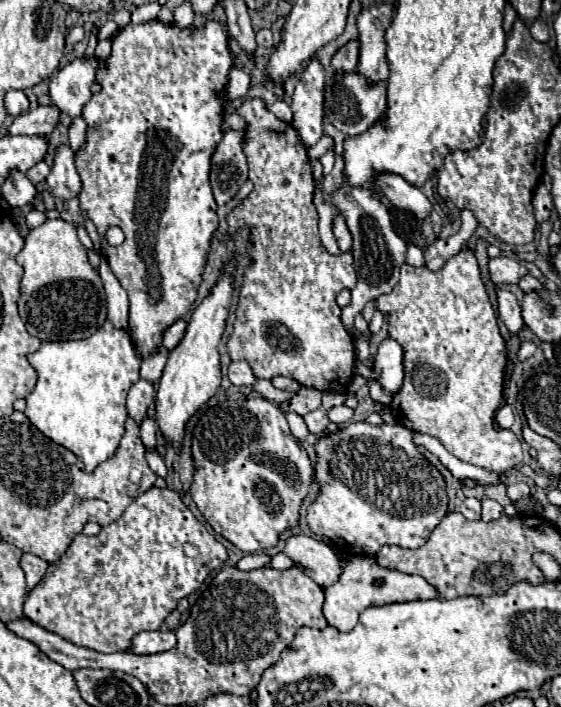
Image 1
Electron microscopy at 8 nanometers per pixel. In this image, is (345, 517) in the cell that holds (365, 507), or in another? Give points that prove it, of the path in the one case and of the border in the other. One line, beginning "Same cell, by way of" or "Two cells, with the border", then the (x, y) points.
Same cell, by way of (344, 511)

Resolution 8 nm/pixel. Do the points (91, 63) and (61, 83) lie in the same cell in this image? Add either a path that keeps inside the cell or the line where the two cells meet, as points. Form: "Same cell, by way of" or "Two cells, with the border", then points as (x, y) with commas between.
Same cell, by way of (75, 71)

